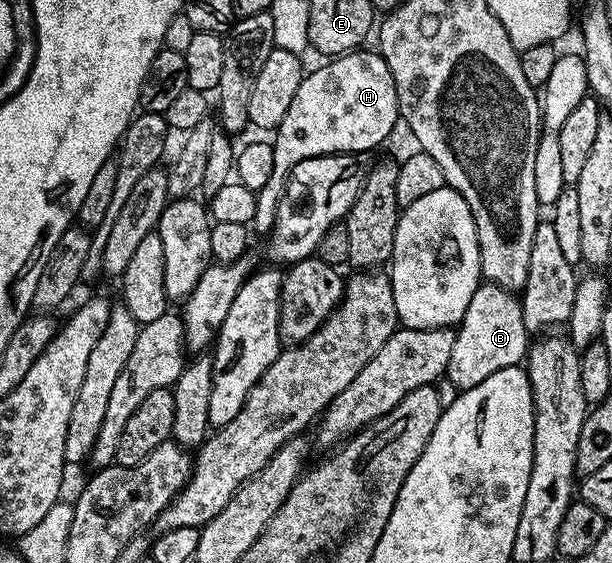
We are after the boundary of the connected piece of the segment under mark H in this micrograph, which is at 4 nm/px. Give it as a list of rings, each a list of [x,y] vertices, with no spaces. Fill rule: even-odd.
[[[353,51],[333,56],[325,65],[309,72],[298,87],[298,95],[294,95],[294,103],[290,103],[290,111],[286,111],[286,119],[282,119],[279,129],[275,130],[272,150],[274,151],[274,171],[270,171],[270,179],[266,187],[256,193],[256,210],[251,228],[267,234],[274,223],[276,204],[284,190],[284,182],[288,180],[288,172],[298,163],[311,157],[329,157],[331,153],[368,153],[375,145],[380,145],[392,133],[396,121],[401,120],[400,104],[394,87],[394,75],[390,75],[390,67],[386,67],[386,59],[379,52],[364,53]]]

